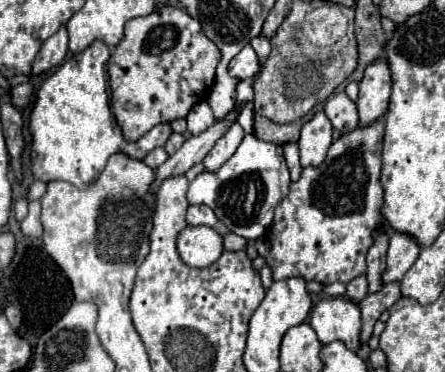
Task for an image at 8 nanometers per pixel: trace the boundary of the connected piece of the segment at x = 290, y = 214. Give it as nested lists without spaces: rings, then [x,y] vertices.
[[[385,115],[373,121],[371,125],[359,125],[349,133],[339,135],[337,141],[329,147],[329,153],[321,167],[305,167],[301,179],[291,183],[289,195],[277,205],[275,219],[271,229],[267,231],[267,241],[271,245],[267,255],[267,265],[273,271],[273,279],[301,277],[305,281],[317,281],[321,285],[329,285],[333,281],[349,283],[359,275],[365,275],[365,253],[371,247],[371,229],[375,225],[383,225],[383,187],[379,183],[381,177],[381,159],[379,149],[383,147],[385,133]]]

